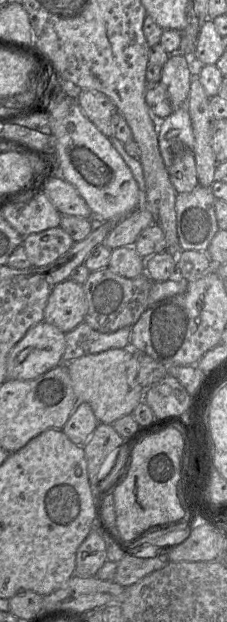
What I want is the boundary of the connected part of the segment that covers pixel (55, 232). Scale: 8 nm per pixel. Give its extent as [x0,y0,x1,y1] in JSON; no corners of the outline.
[22,227,74,267]

